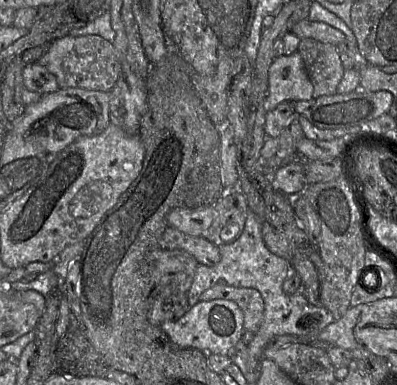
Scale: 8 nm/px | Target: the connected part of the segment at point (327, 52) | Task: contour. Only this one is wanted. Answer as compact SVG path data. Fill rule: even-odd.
M301 39L298 51L313 84L313 98L337 94L345 68L337 47L314 39Z

